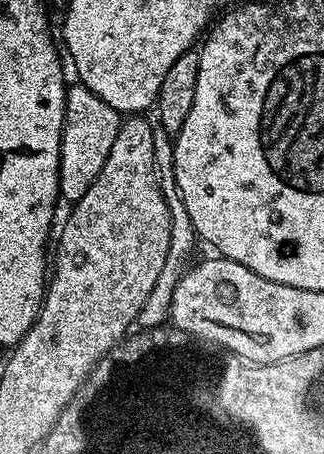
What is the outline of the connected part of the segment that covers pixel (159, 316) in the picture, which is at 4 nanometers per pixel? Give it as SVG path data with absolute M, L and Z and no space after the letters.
M160 127L154 128L153 138L155 139L155 163L157 164L157 182L161 185L163 199L167 199L167 207L171 215L171 243L167 251L167 263L163 263L163 271L159 271L159 279L155 279L155 287L151 295L147 295L147 303L139 307L137 320L135 322L138 330L160 329L169 321L171 311L171 295L179 283L183 272L181 260L185 257L185 252L192 247L195 242L191 215L187 215L187 207L183 207L183 195L179 195L179 187L175 183L175 171L173 170L173 137L169 136Z

